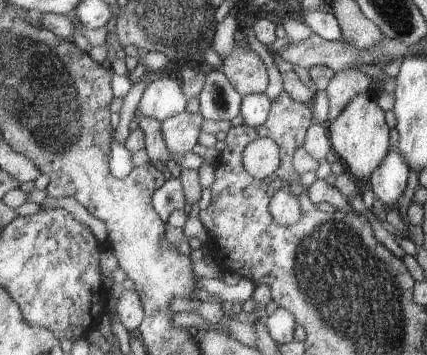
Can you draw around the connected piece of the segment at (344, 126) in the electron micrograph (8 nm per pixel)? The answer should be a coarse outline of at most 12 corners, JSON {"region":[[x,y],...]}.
{"region":[[371,90],[328,126],[332,150],[357,180],[392,150]]}

